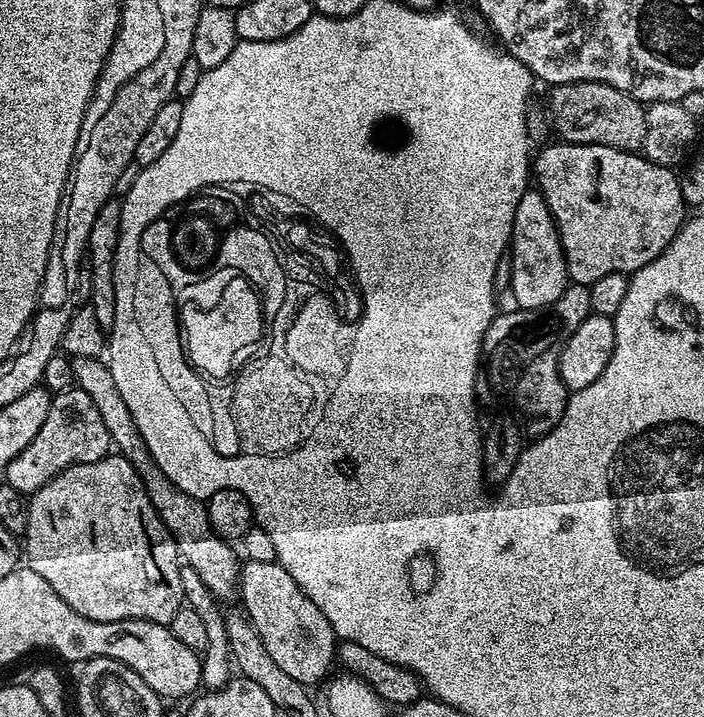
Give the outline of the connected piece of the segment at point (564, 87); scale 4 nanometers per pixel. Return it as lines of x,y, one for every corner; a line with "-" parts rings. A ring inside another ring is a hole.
572,80
569,84
557,84
548,96
548,112
552,115
551,123
561,141
570,144
597,144
610,146
623,152
639,153
644,146
648,114
645,105
630,94
610,86
606,82
590,82
589,80

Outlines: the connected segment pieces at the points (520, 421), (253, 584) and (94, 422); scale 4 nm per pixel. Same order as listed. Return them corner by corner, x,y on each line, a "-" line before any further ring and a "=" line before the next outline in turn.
569,283
555,304
541,308
516,308
512,312
501,311
488,327
484,336
482,360
488,364
488,380
501,388
516,404
528,404
525,412
518,410
494,410
486,418
486,436
496,436
496,424
500,420
512,420
516,424
516,436
521,439
521,453
512,472
520,472
524,456
532,453
547,434
550,434
562,418
568,405
569,391
560,377
560,351
568,336
582,326
587,316
593,315
590,306
590,290
583,284
=
248,560
240,570
238,600
244,603
242,611
254,626
254,630
258,630
258,638
262,638
262,646
266,646
266,654
270,654
270,658
274,658
274,663
284,673
290,674
290,678
306,686
313,686
312,684
318,683
320,679
323,681
333,671
331,668
334,667
334,661
337,659
336,631
332,629
330,622
326,622
326,614
322,614
322,610
318,610
318,606
314,606
314,602
310,602
306,594
302,594
298,582
290,578
290,574
281,564
276,563
275,560
270,562
=
73,386
53,395
46,422
42,422
42,427
38,429
30,446
26,446
26,450
22,450
18,458
14,458
3,468
2,480
3,483
14,486
14,490
31,494
46,486
46,482
50,482
70,466
98,462
103,456
109,455
112,447
112,438
107,433
106,425
90,394

